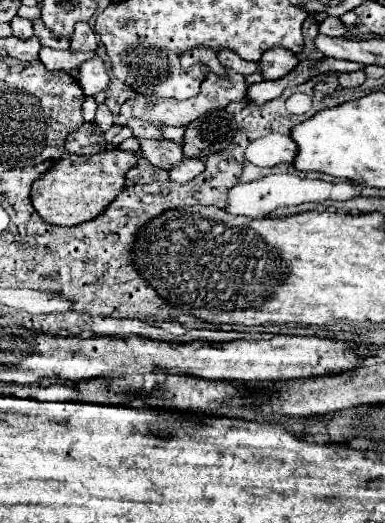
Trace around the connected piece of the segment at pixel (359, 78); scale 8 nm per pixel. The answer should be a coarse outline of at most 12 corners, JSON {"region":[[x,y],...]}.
{"region":[[346,72],[338,76],[342,88],[358,88],[366,80],[366,74]]}

